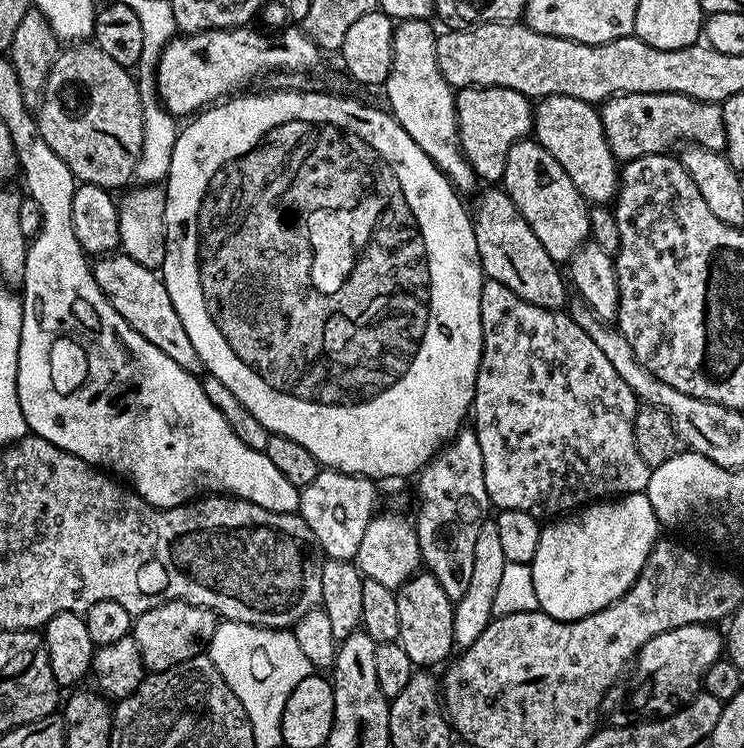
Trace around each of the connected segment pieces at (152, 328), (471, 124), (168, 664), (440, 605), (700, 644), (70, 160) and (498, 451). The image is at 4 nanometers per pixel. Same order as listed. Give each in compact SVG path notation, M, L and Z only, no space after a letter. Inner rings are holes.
M105 254L92 264L92 273L94 282L98 282L102 294L106 294L110 306L114 306L114 310L118 310L118 314L122 314L122 318L126 318L129 326L138 330L146 342L158 346L158 350L162 350L166 358L178 362L182 370L193 374L205 371L198 350L194 350L186 334L186 326L182 326L182 318L178 318L178 310L174 310L174 302L170 302L163 279L153 269L138 266L134 258L123 254Z
M502 86L461 88L456 92L456 125L460 131L460 149L474 170L477 181L496 186L503 181L506 154L510 146L533 131L534 104L518 90ZM485 180L485 181L484 181Z
M168 600L162 606L154 606L139 613L135 617L130 634L134 642L138 642L138 650L142 654L145 669L155 674L170 670L184 660L201 655L202 642L212 639L217 623L216 613L209 608L194 606L185 600Z
M427 570L417 572L401 588L395 589L395 593L398 602L398 630L400 631L398 642L402 650L406 650L412 665L420 670L431 669L433 667L431 664L442 663L443 665L454 652L452 635L456 609L453 600L446 598L446 590L438 586L438 582Z
M706 624L678 626L650 638L650 642L646 642L646 646L642 646L642 650L636 655L634 661L636 677L632 680L633 688L629 690L628 701L624 704L624 712L628 715L629 721L643 722L669 716L677 712L679 708L687 706L700 695L706 670L710 670L710 666L714 666L714 662L721 660L726 652L725 637L722 635L721 629L720 632L718 629L719 627Z
M76 42L71 46L65 47L57 56L56 61L50 66L50 74L46 78L46 90L42 98L42 106L38 110L38 123L42 138L46 138L46 143L50 146L50 150L54 150L54 154L58 154L58 158L62 158L62 162L66 162L66 166L70 166L70 170L76 176L80 184L93 184L94 186L102 186L109 190L123 189L129 179L130 181L136 175L136 163L142 154L142 122L144 121L144 107L140 101L140 85L137 77L133 75L129 69L118 66L118 62L114 62L114 58L109 58L107 54L102 54L102 50L97 48L92 42Z
M485 279L482 286L480 313L482 314L484 345L478 366L476 396L472 400L471 415L474 420L476 416L474 431L478 438L478 446L482 446L482 466L484 467L486 494L489 501L500 510L522 510L537 518L545 518L544 516L560 518L593 502L634 495L635 492L643 493L651 476L652 468L642 460L642 455L639 454L635 445L634 426L638 401L630 390L630 386L626 386L626 382L622 382L622 378L618 378L618 370L614 370L614 366L610 366L606 354L602 354L602 350L598 350L594 338L590 338L590 334L586 334L586 330L582 330L582 326L578 326L578 322L574 322L567 311L534 306L530 302L518 298L518 294L514 294L514 290L506 290L506 286L502 286L502 282L494 282L489 279Z

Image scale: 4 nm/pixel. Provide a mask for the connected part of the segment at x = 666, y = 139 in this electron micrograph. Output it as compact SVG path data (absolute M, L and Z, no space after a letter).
M621 92L603 101L599 113L606 142L620 162L664 154L680 143L715 152L723 152L726 146L720 104L710 100L695 100L673 92Z

